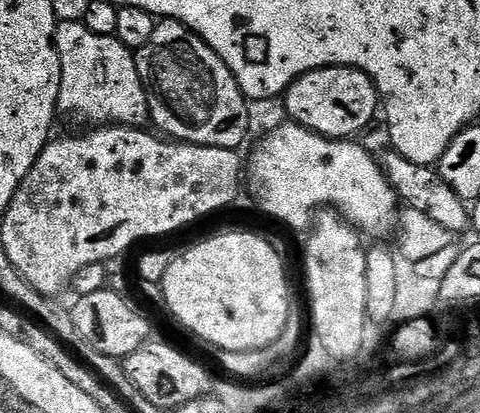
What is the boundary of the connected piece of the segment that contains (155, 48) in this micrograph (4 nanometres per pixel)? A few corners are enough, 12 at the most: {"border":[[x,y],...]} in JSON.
{"border":[[184,22],[135,60],[150,121],[238,151],[251,114],[233,72]]}

